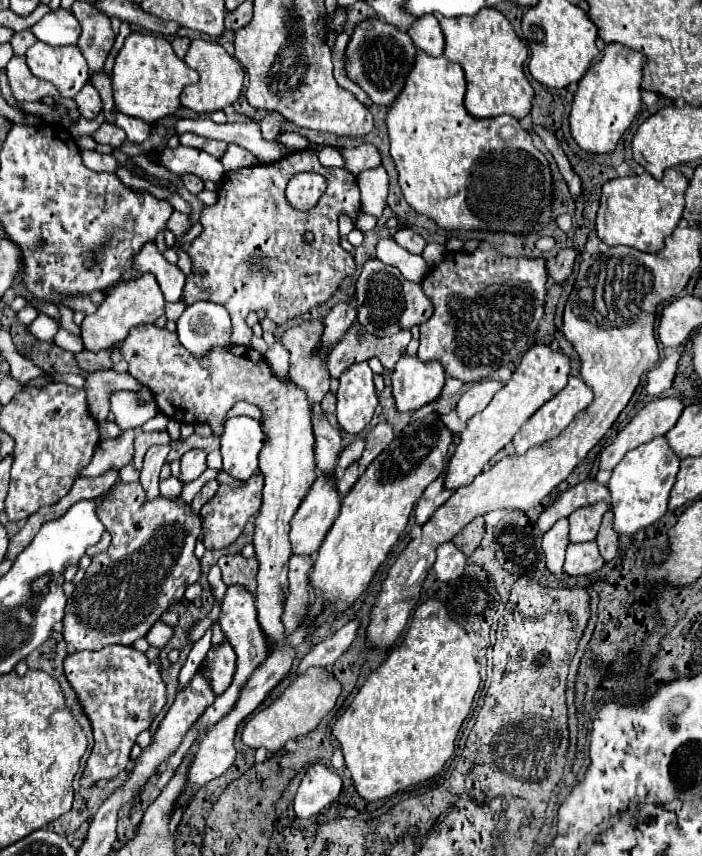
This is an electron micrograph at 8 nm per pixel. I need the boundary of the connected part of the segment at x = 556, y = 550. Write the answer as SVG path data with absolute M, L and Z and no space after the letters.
M559 519L543 535L543 553L547 557L547 569L551 573L563 571L563 559L565 559L567 545L569 545L569 523L567 519Z

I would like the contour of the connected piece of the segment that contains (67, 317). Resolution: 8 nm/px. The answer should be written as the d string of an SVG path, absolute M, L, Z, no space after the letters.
M55 305L59 309L59 325L63 329L67 329L69 333L77 333L79 335L79 327L73 323L73 311L65 305Z

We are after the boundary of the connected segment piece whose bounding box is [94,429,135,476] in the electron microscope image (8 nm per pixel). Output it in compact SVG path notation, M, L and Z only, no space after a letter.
M127 429L123 431L117 439L109 439L109 441L101 441L97 445L94 453L95 459L98 459L98 476L107 472L109 467L117 467L121 469L123 465L133 461L133 441L135 441L135 431Z

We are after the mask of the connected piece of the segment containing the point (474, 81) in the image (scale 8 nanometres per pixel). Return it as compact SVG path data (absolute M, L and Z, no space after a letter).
M481 9L475 17L437 17L445 33L445 57L459 63L465 71L467 93L463 105L471 117L511 115L523 119L531 111L533 89L525 77L523 63L529 57L511 23L497 9Z

